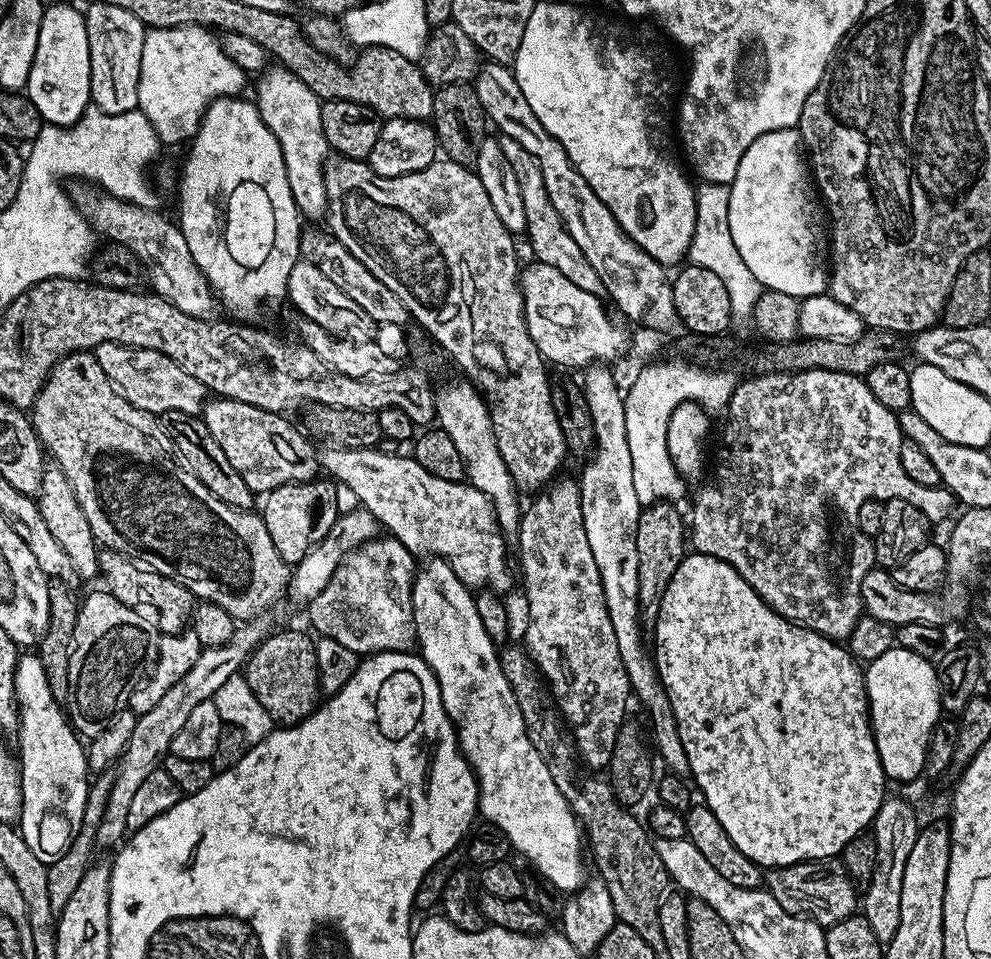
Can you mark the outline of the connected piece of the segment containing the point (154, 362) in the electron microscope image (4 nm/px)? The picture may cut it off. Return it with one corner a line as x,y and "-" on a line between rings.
102,342
95,348
94,355
98,366
102,366
106,378
110,378
117,392
126,398
126,402
138,406
138,410
153,414
170,410
196,414
204,407
206,389
202,382
186,374
186,370
182,370
178,362
166,358
166,354
145,348
131,348
118,342

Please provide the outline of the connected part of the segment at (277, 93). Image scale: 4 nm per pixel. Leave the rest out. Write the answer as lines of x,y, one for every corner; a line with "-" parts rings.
283,66
274,68
259,77
260,97
255,97
254,103
262,122
270,126
274,138
278,138
278,146
282,146
286,178
290,178
290,194
294,194
296,209
305,221
320,222
328,214
324,161
330,155
326,134
322,134
322,101
293,72

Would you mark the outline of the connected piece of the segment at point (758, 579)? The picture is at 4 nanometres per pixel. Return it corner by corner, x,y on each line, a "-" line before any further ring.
830,370
771,371
755,375
750,377
749,380
741,379
737,383
727,404
726,415
728,414
728,417
724,420
724,433
720,436
720,449
716,452
716,465
713,468
711,465
710,475
699,485
701,488
697,490
696,501
692,504
692,520
690,516
691,547
695,551
701,552
703,556
713,556
722,562
726,562
734,570
738,570
738,574
742,574
742,578
746,578
746,582
750,582
750,586
779,616
785,616
788,620
794,621
795,624
801,624
802,627
828,636
831,640
847,641
858,622
858,618
862,615
862,605
860,603
862,578
874,566
873,541
869,537
854,534
858,506
862,506
862,502
867,500
879,500
881,502
901,500
902,502
910,502
910,506
918,509
929,522
936,522
936,520
946,519
948,515
950,515
949,517
953,515
954,497
943,486
938,488
918,486
918,482
914,482
907,477
906,470
902,470
900,462
902,433
897,413
891,412
886,406
882,406
882,402
878,402
878,398
874,398
874,394
870,394
867,379
842,374
841,372
831,372

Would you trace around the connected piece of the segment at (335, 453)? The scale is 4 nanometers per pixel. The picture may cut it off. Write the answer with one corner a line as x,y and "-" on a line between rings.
323,448
318,454
321,469
342,486
344,484
356,496
361,503
359,505
368,511
393,539
402,542
413,557
444,559
454,570
455,576
470,590
486,589
504,594
511,588
512,576
508,570
505,535
496,521
492,503
476,487
465,481
437,478
411,455
388,455
378,448

